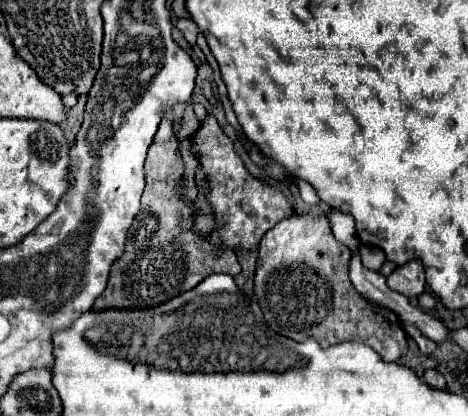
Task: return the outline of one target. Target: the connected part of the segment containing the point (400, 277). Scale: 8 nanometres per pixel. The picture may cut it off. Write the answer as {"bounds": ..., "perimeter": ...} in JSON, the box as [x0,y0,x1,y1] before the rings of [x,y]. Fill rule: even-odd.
{"bounds":[387,259,425,297],"perimeter":[[[413,259],[401,267],[397,267],[389,277],[387,285],[405,295],[405,297],[417,297],[425,289],[425,275],[423,275],[423,263],[419,259]]]}

